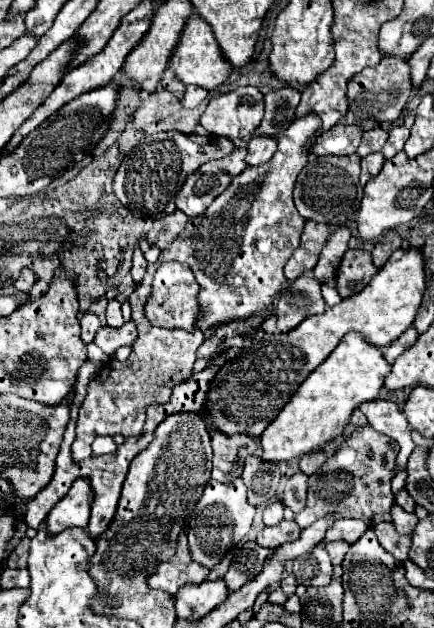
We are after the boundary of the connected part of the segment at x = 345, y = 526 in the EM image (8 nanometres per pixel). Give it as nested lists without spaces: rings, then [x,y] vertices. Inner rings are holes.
[[[338,518],[334,522],[334,526],[326,532],[324,542],[332,542],[332,540],[344,540],[348,544],[354,544],[354,540],[358,540],[358,536],[362,536],[362,532],[366,532],[366,524],[362,520],[348,520],[348,518]]]

